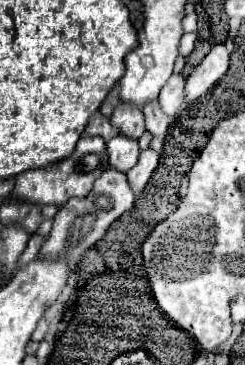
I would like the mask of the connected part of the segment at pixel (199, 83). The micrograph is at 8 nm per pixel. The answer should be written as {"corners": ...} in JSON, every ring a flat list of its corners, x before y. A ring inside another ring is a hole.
{"corners":[[224,45,212,47,212,51,204,57,200,65,186,77,186,103,194,103,202,95,208,93,228,71,228,51],[196,81,196,83,194,83]]}

